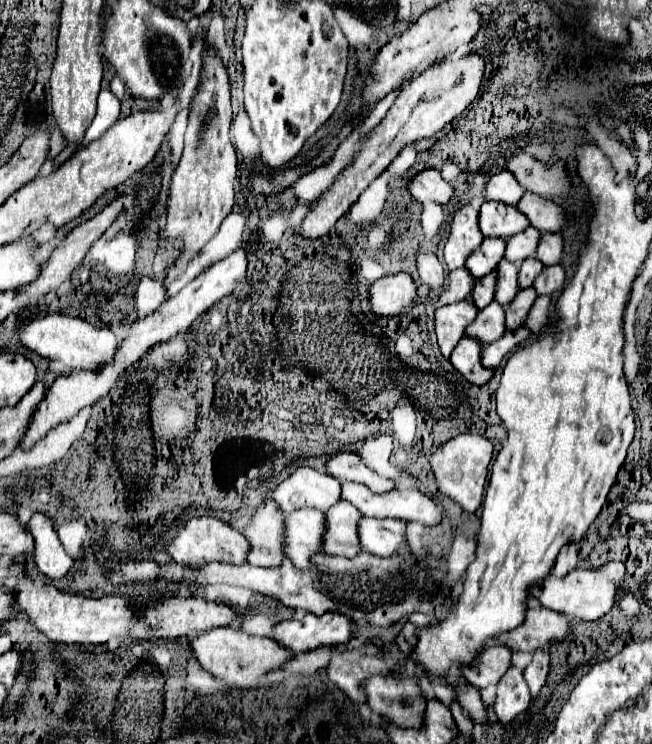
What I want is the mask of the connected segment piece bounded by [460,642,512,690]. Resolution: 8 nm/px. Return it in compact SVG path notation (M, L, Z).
M490 642L488 646L484 646L484 654L480 654L480 662L476 662L476 666L460 666L462 678L478 688L484 690L490 684L496 684L508 668L510 668L510 658L512 652L506 646L498 646L496 642Z

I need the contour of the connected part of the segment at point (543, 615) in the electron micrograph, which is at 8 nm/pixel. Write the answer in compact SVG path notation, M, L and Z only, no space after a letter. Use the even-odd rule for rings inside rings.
M536 604L528 606L526 618L516 630L500 634L496 640L514 652L532 652L538 648L548 648L550 640L562 640L566 634L570 634L570 620L564 614Z

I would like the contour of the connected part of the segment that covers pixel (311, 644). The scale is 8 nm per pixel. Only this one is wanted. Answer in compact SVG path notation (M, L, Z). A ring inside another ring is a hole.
M326 612L322 616L306 614L300 622L278 622L268 638L282 644L292 652L292 656L296 656L300 652L316 650L320 646L336 646L338 642L348 642L350 626L352 620L338 612Z

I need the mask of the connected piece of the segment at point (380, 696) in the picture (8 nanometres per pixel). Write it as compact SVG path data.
M374 676L364 682L368 694L368 706L372 714L394 722L404 728L420 728L424 718L424 698L420 684L410 676Z

